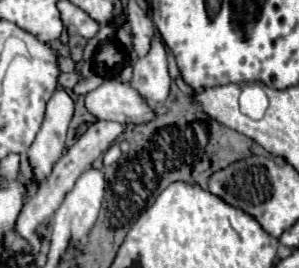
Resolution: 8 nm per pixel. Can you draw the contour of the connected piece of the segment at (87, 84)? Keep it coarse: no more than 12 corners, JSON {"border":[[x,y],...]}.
{"border":[[82,77],[74,85],[72,93],[86,95],[96,89],[100,77]]}

